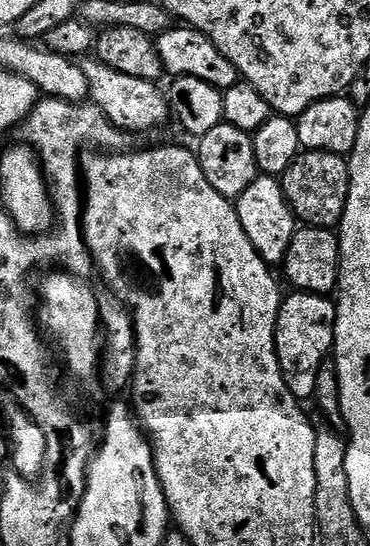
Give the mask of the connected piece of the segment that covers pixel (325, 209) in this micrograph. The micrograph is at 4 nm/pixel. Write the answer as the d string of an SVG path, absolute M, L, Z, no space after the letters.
M303 151L280 176L280 181L286 202L299 223L331 230L341 223L350 191L349 161L343 155Z

